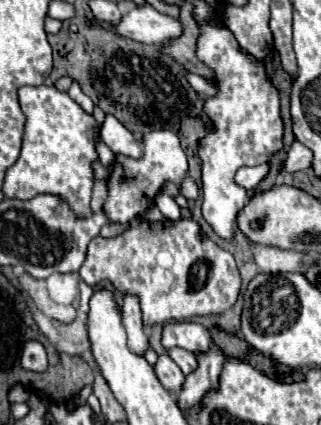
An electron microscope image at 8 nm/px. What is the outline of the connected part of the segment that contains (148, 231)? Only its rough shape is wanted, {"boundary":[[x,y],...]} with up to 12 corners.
{"boundary":[[192,219],[94,237],[78,277],[154,325],[220,315],[234,257]]}

